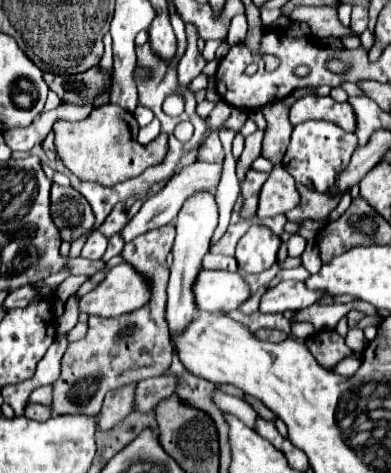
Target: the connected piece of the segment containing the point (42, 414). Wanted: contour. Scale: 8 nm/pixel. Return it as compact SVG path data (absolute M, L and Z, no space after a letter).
M29 404L29 406L25 408L25 416L31 418L31 420L43 422L43 420L47 420L47 418L51 416L51 410L49 410L47 406L41 406L41 404Z

